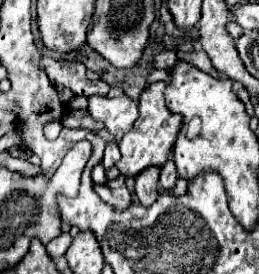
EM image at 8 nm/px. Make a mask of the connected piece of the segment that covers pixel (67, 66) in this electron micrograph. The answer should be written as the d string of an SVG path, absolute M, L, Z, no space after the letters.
M46 58L42 62L42 68L50 76L52 84L66 86L76 94L76 97L70 100L69 109L84 110L87 107L87 97L85 96L92 96L92 94L108 96L108 92L110 92L110 86L106 82L88 80L86 78L86 66L78 60Z

